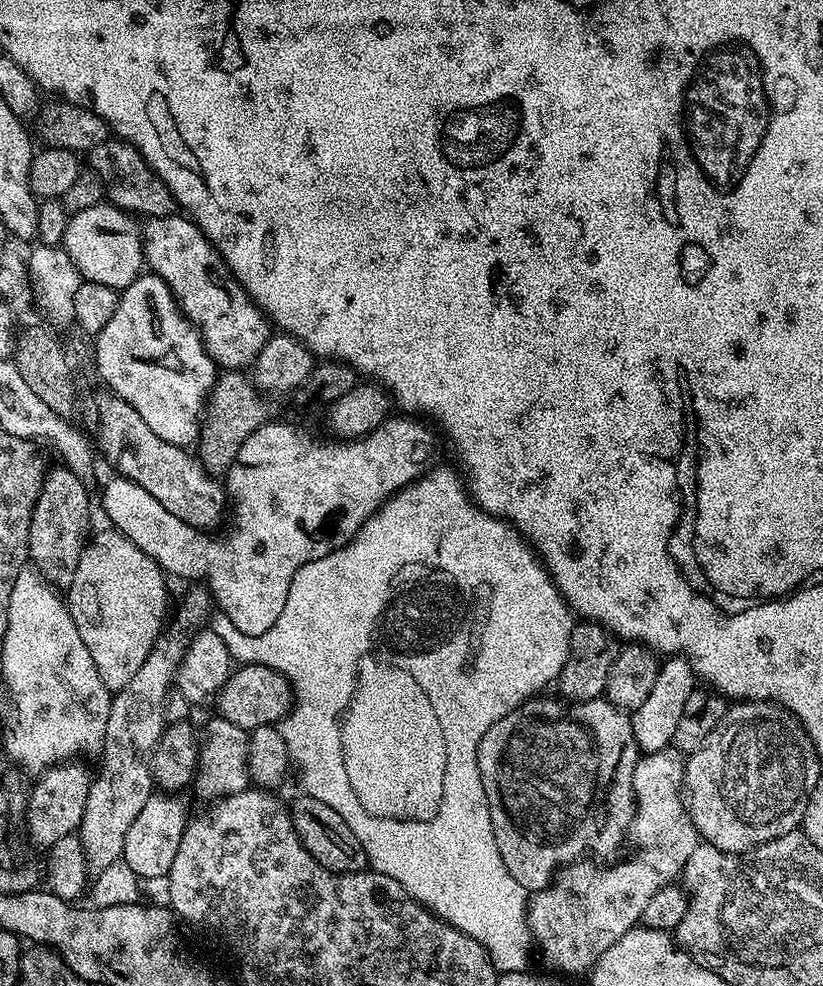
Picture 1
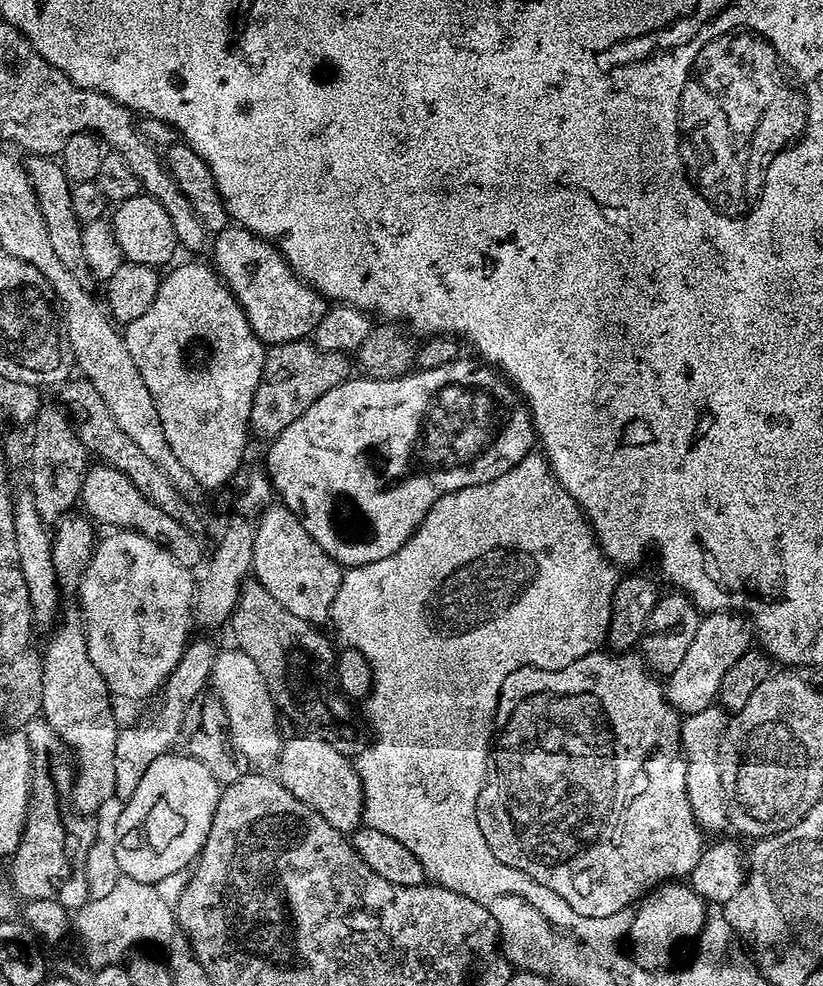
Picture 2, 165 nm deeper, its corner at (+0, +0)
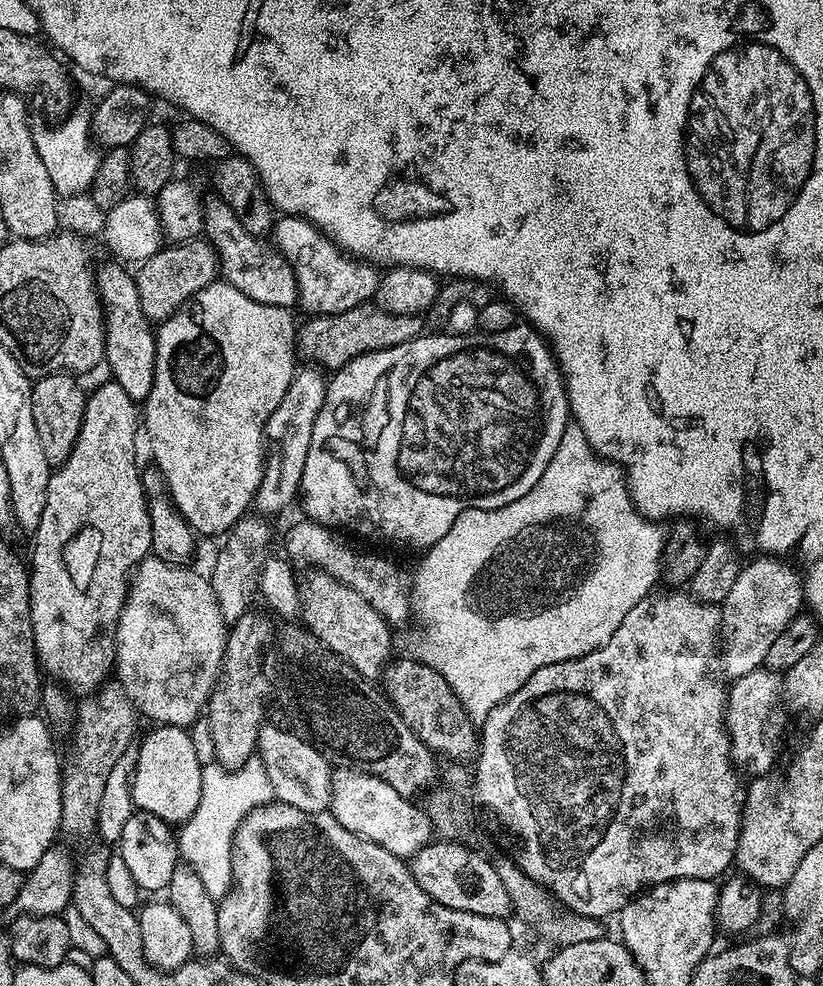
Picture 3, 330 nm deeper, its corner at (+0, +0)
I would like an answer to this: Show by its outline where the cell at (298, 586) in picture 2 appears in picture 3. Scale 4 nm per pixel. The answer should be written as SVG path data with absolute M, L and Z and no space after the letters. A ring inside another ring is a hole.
M319 570L305 573L299 581L299 619L303 627L330 651L354 666L354 670L358 670L365 680L379 681L393 655L393 629L388 621L378 614L378 610L374 610L374 606L370 606L370 602L366 602L366 598L362 598L362 594L358 594L358 590L350 590L350 586Z

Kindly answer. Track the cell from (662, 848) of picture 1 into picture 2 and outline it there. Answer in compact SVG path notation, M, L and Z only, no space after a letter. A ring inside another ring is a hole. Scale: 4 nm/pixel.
M713 706L698 710L698 714L684 716L680 721L680 747L688 766L688 796L693 816L705 833L720 832L729 827L724 787L720 777L722 741L726 727L723 708Z

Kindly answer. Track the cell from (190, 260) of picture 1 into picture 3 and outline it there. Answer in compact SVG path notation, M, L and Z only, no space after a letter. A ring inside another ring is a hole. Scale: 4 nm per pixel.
M281 215L273 223L270 236L284 257L292 261L296 285L300 287L298 304L308 314L342 314L354 306L369 303L375 297L380 285L381 269L367 259L353 258L310 221L301 216Z

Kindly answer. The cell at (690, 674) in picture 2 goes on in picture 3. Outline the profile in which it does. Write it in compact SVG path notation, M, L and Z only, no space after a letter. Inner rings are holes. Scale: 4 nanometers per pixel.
M760 554L743 565L740 573L734 581L734 586L730 589L730 594L722 604L720 610L720 626L722 629L722 651L718 656L718 664L724 667L724 672L728 675L729 681L734 681L740 676L750 674L756 668L761 667L766 658L766 653L770 651L770 646L777 640L778 634L786 630L786 626L792 621L793 616L801 611L804 604L804 586L802 576L787 564L787 559L776 554Z

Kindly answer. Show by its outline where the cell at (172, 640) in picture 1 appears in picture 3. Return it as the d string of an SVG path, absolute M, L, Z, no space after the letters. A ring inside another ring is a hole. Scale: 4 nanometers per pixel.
M316 366L304 367L293 376L286 394L282 394L282 402L278 402L278 410L274 410L264 424L264 473L256 491L254 508L268 518L282 511L292 499L297 499L302 470L306 470L306 454L310 454L310 438L314 438L314 422L326 398L328 380L325 373Z

